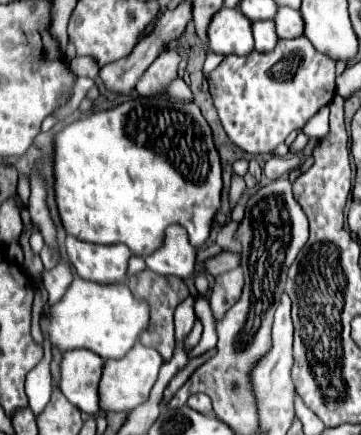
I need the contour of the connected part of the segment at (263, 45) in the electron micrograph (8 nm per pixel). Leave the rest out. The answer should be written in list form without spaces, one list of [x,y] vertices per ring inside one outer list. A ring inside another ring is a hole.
[[[256,21],[252,23],[252,31],[254,31],[254,41],[256,41],[256,51],[260,53],[272,51],[280,39],[274,29],[274,21]]]

